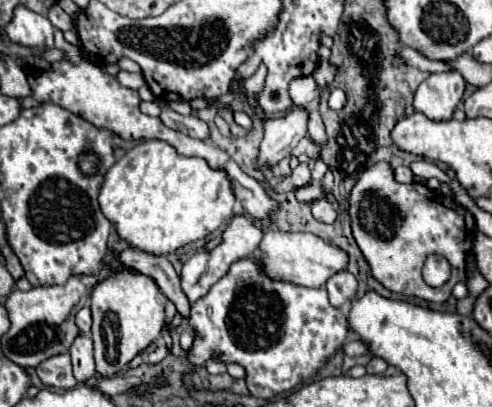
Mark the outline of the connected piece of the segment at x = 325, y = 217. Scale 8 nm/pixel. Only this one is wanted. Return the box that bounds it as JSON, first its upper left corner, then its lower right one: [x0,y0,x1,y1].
[312,200,336,224]

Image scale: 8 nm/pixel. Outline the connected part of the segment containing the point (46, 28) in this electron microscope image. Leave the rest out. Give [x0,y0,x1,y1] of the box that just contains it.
[4,6,54,48]

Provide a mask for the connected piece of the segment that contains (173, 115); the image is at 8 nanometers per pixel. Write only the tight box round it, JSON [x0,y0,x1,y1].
[160,104,210,140]

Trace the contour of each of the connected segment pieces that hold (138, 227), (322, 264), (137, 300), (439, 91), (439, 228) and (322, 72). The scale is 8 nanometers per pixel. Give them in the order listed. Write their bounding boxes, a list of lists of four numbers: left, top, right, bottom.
[[98,142,236,256],[252,230,348,288],[90,270,166,378],[414,72,466,120],[348,162,476,304],[314,60,336,88]]

